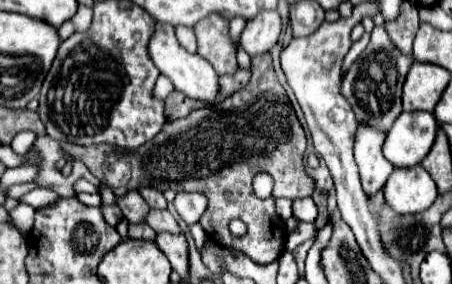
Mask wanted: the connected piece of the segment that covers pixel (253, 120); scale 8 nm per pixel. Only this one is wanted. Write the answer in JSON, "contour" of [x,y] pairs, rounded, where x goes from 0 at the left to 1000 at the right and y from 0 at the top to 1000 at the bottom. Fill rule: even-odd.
{"contour":[[[593,187],[584,201],[558,208],[558,278],[540,313],[482,356],[478,370],[429,384],[407,419],[367,433],[341,496],[327,496],[305,525],[279,525],[279,546],[274,525],[235,504],[204,518],[137,504],[137,525],[150,532],[164,560],[186,567],[190,588],[226,637],[235,560],[248,546],[274,553],[292,595],[292,623],[279,658],[252,665],[257,687],[274,687],[292,665],[305,665],[310,651],[341,658],[350,673],[438,673],[456,687],[460,732],[440,775],[456,827],[482,863],[513,863],[540,884],[562,926],[602,926],[628,884],[628,785],[619,764],[611,764],[606,701],[686,694],[699,673],[699,637],[677,609],[673,588],[677,475],[659,433],[633,320],[615,292]],[[575,602],[588,602],[606,623],[602,701],[571,701],[558,673],[558,623]],[[522,764],[549,792],[549,820],[531,842],[518,842],[504,813],[504,785]]]}

